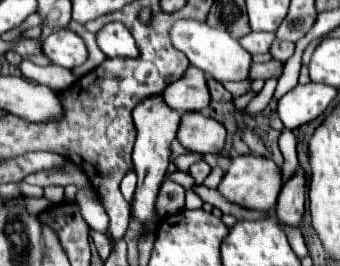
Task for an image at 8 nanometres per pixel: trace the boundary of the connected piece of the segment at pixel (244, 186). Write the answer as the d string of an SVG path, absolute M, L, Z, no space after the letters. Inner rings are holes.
M239 155L235 159L231 159L229 169L225 171L217 191L231 203L241 205L245 209L255 209L255 211L269 211L275 207L277 203L277 195L283 187L281 175L279 175L279 167L263 157L255 157L255 155Z

